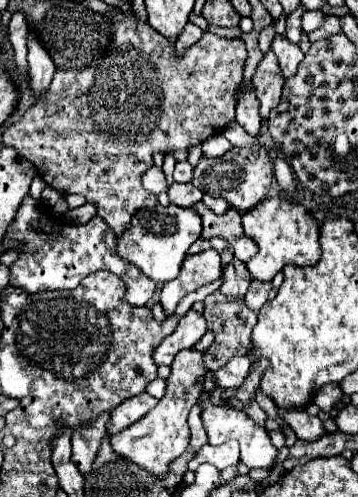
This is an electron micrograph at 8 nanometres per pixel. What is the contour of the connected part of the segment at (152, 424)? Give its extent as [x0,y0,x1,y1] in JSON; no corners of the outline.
[111,350,207,480]

